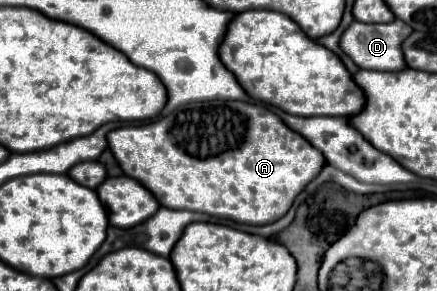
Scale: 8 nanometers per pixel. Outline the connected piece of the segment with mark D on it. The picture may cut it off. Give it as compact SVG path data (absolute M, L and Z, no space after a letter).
M395 19L391 23L383 23L383 25L369 25L369 23L361 23L361 21L353 21L349 25L349 29L343 33L341 37L341 49L361 67L361 69L375 69L375 71L399 71L405 69L405 57L401 51L403 41L409 37L409 33L413 33L413 29L409 25L405 25L405 21Z

